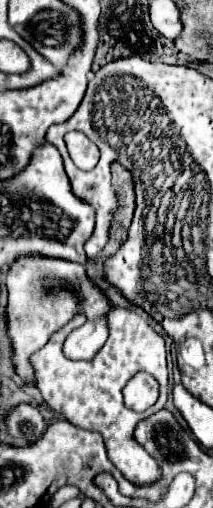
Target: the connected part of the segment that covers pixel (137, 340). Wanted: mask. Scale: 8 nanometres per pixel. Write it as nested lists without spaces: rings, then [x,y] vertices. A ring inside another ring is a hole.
[[[113,308],[110,311],[110,333],[103,349],[91,361],[71,361],[63,355],[61,347],[65,337],[86,322],[86,317],[77,315],[71,323],[64,325],[57,333],[51,335],[49,343],[33,353],[33,369],[35,369],[35,387],[39,389],[43,401],[75,427],[97,431],[107,441],[107,451],[113,465],[129,479],[131,483],[143,487],[161,479],[159,465],[151,459],[151,455],[139,447],[133,439],[133,429],[139,421],[147,419],[149,415],[161,411],[168,399],[168,369],[166,347],[161,335],[157,335],[145,319],[135,315],[130,309]],[[139,373],[151,373],[161,387],[159,397],[152,407],[143,413],[131,411],[123,403],[123,387],[127,381]]]

